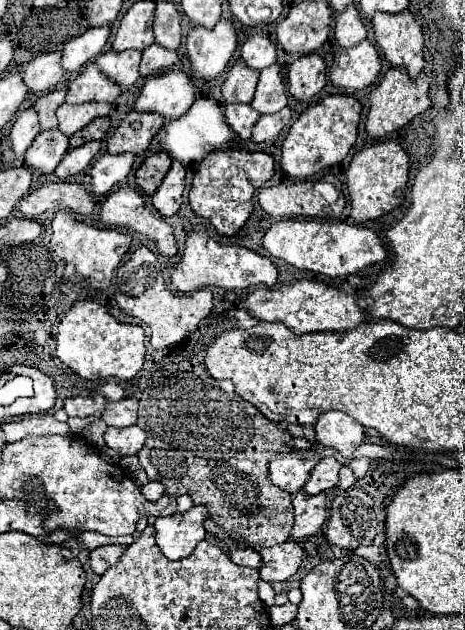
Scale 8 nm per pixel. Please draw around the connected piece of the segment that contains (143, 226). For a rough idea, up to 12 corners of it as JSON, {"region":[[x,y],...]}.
{"region":[[118,187],[102,205],[106,227],[154,239],[178,251],[172,227],[146,207],[138,189]]}

